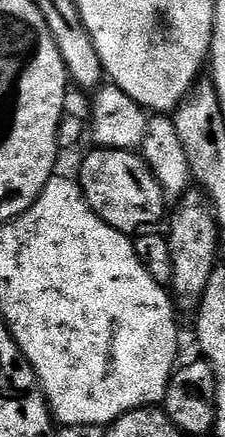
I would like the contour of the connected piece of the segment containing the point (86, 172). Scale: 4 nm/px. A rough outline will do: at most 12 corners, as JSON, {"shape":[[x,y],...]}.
{"shape":[[95,148],[87,202],[128,236],[163,218],[162,184],[134,150]]}

